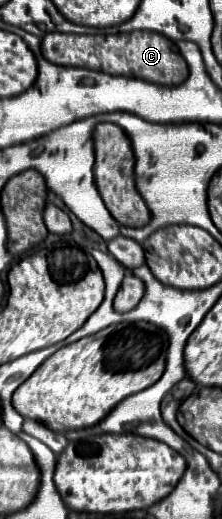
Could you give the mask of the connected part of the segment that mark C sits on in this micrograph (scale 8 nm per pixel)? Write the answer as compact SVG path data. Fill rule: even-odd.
M131 31L119 35L69 35L47 33L41 39L41 53L51 63L63 63L71 67L85 67L111 75L125 75L145 79L157 85L179 85L187 79L189 69L181 57L177 45L155 31Z

